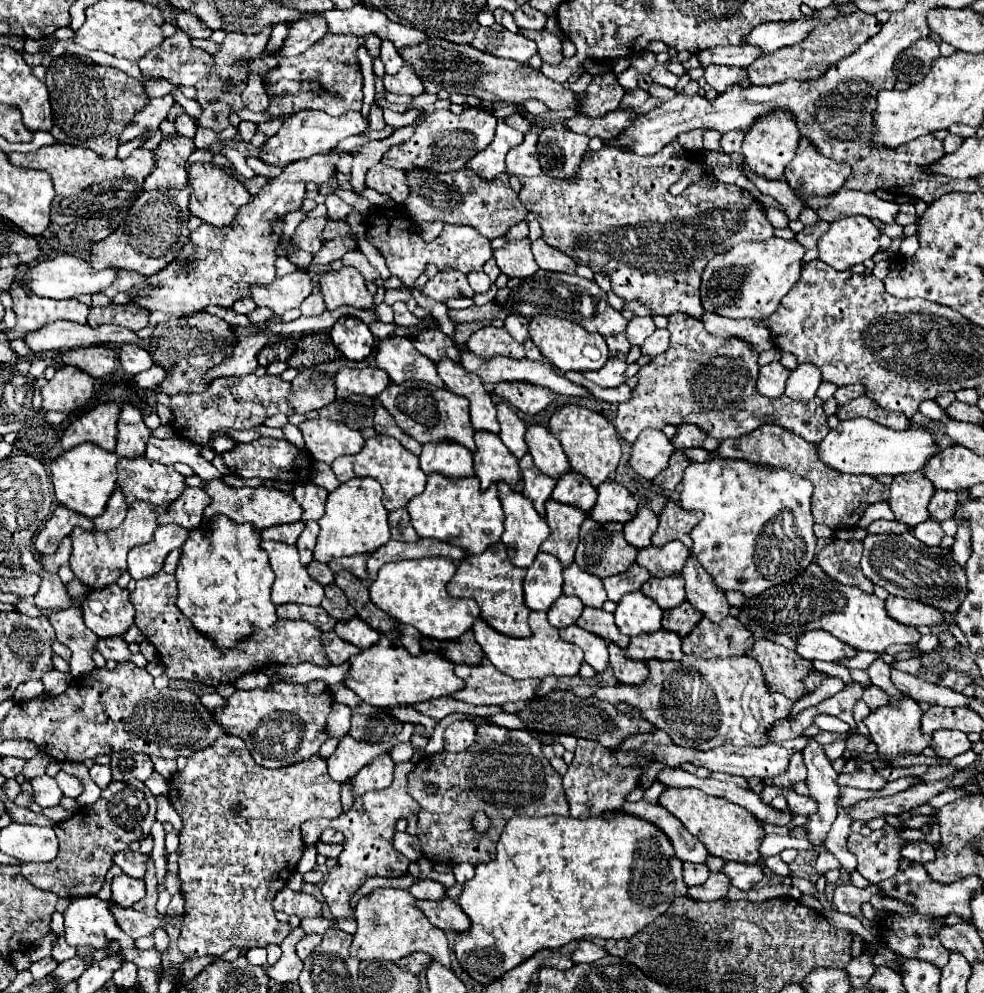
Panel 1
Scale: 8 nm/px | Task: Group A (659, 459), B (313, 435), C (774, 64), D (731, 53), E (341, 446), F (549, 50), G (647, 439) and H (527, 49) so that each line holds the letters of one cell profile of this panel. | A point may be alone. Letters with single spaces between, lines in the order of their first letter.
A G
B E
C
D
F
H

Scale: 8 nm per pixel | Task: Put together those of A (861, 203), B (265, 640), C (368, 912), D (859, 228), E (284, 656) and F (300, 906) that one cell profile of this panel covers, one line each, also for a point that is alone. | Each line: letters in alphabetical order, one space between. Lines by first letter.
A
B E
C
D
F

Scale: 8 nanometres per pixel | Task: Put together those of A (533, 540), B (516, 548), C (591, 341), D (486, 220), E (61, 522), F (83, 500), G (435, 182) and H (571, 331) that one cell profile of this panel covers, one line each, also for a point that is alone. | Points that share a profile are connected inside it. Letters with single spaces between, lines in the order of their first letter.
A B
C H
D G
E
F

